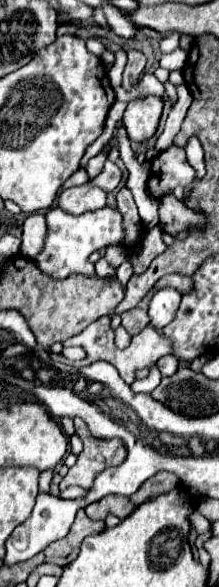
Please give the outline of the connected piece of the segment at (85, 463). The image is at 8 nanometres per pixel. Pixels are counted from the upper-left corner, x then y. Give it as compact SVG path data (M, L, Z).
M74 418L74 426L76 426L76 434L84 442L84 450L78 454L78 462L64 476L60 490L74 486L74 484L82 486L82 488L90 488L94 484L94 478L102 470L106 470L110 466L120 466L126 458L126 448L122 444L122 440L94 438L90 434L88 426L80 418Z

